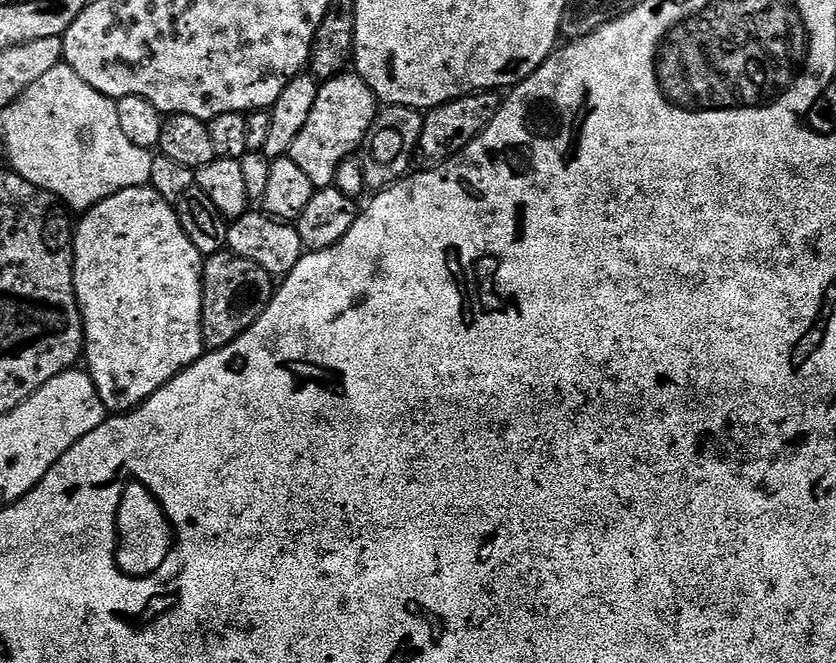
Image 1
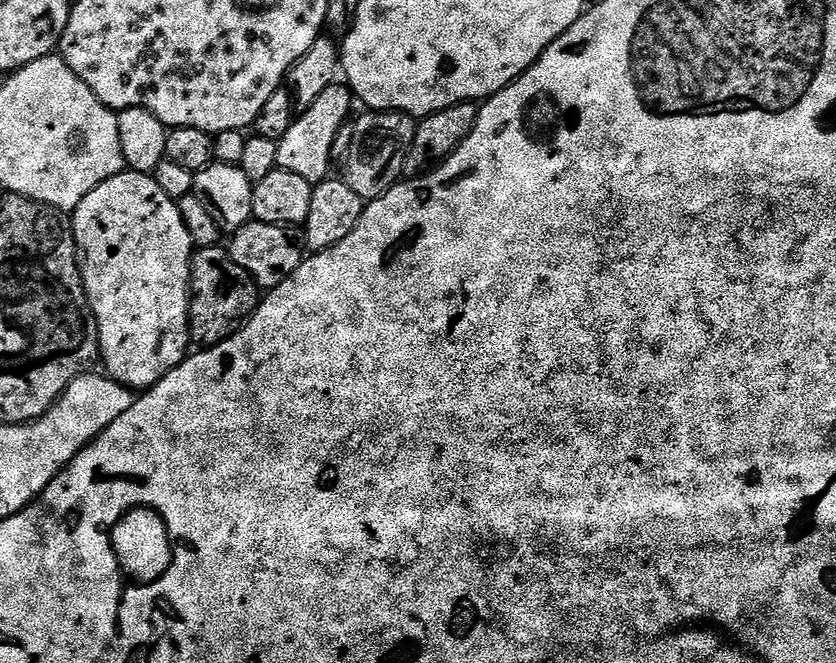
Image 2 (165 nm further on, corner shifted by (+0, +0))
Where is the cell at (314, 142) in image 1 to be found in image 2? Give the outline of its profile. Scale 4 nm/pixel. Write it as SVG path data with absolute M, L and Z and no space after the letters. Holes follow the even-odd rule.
M337 82L326 86L314 106L303 109L293 120L290 130L278 141L278 168L290 170L290 174L299 174L300 177L306 178L314 186L320 181L329 179L330 172L328 167L334 164L331 156L331 150L334 147L334 138L338 135L338 130L344 124L349 123L354 105L354 97L351 88L347 83Z

